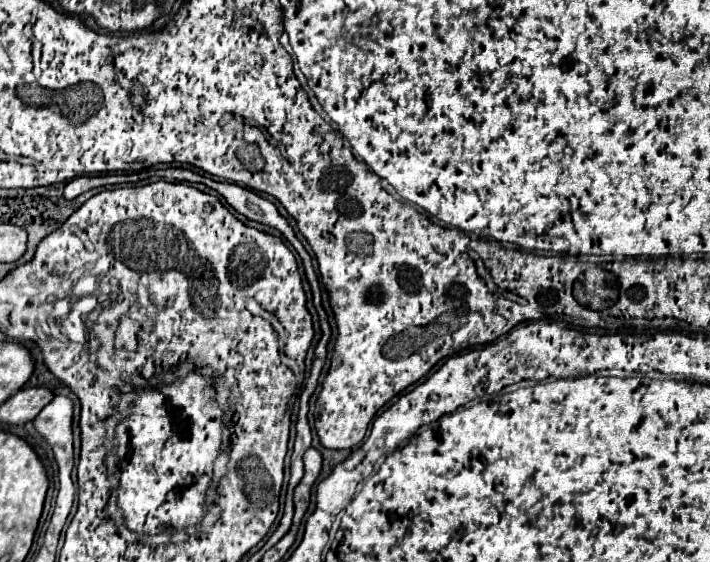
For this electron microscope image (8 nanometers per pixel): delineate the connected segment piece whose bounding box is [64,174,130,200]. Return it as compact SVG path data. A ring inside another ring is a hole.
M124 174L78 176L78 178L72 178L70 182L66 182L66 186L64 186L64 198L72 200L72 198L76 198L78 194L82 194L86 190L92 190L92 188L98 188L98 186L108 186L108 184L124 184L124 182L130 182L130 176L124 176Z

